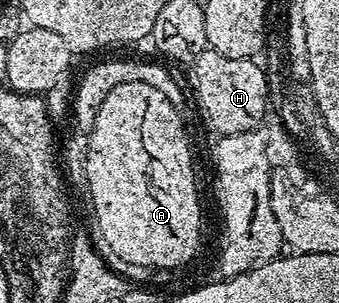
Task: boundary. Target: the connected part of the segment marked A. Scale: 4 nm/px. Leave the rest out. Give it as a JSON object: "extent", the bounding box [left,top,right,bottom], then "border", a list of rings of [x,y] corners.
{"extent":[85,81,201,271],"border":[[[128,81],[119,83],[103,99],[103,107],[99,107],[99,115],[95,115],[92,131],[87,134],[89,146],[85,149],[85,181],[89,184],[89,197],[93,200],[93,213],[97,216],[97,229],[103,240],[109,244],[109,253],[119,255],[119,259],[127,259],[127,263],[139,263],[139,267],[155,267],[176,271],[185,265],[197,253],[201,245],[201,201],[197,198],[197,173],[193,170],[193,153],[189,150],[189,137],[185,134],[185,125],[181,122],[178,106],[172,105],[163,95],[163,91],[155,91],[145,81]]]}

